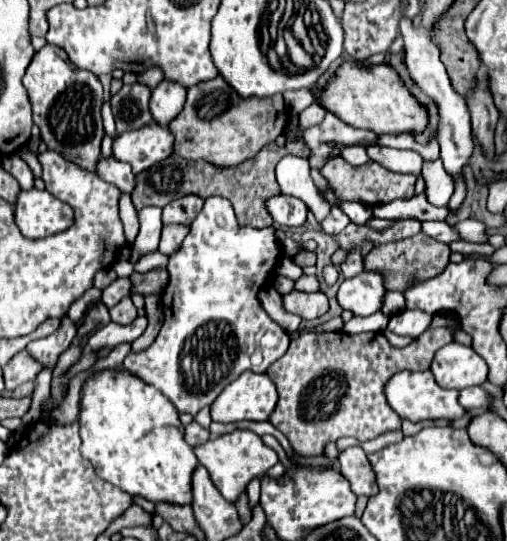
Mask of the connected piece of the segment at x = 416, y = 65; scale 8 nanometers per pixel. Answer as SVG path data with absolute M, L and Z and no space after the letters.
M405 18L405 20L401 20L401 36L405 40L405 62L407 62L411 80L427 94L427 98L437 106L437 112L439 112L437 142L441 146L441 160L443 160L445 172L455 182L455 192L453 192L447 208L451 212L455 212L461 208L465 194L467 194L467 186L463 180L463 168L467 166L467 162L473 154L473 146L475 146L473 136L471 136L471 114L469 114L465 100L461 96L455 96L455 90L451 88L451 80L443 68L443 62L439 60L439 48L435 48L435 42L431 40L431 32L425 28L413 28L411 20Z

